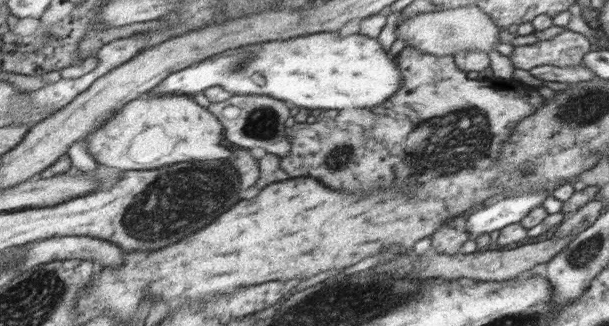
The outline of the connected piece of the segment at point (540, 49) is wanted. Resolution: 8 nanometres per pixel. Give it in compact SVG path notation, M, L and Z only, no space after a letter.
M564 28L548 40L514 47L509 61L513 68L527 71L540 66L563 68L577 66L588 51L589 41L585 36Z

